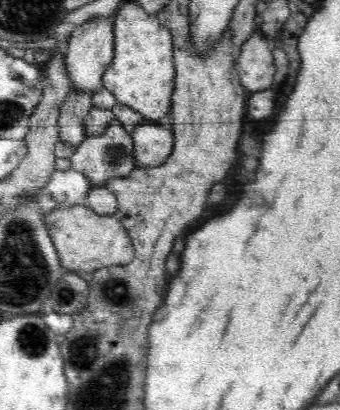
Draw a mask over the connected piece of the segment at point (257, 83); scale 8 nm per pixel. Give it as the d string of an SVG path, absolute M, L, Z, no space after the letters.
M260 30L241 44L235 69L242 86L248 91L275 87L275 66L270 42Z

